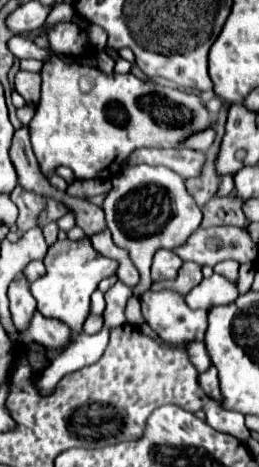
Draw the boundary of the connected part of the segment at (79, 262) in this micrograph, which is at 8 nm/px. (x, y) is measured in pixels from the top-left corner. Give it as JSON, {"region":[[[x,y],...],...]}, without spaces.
{"region":[[[84,235],[78,241],[56,241],[48,253],[46,253],[46,275],[38,281],[30,283],[30,291],[37,302],[37,309],[46,317],[56,317],[60,321],[66,321],[66,325],[72,331],[82,331],[82,323],[88,317],[90,311],[90,295],[98,289],[98,283],[110,275],[116,275],[118,261],[108,259],[100,255],[92,243],[90,237]]]}

